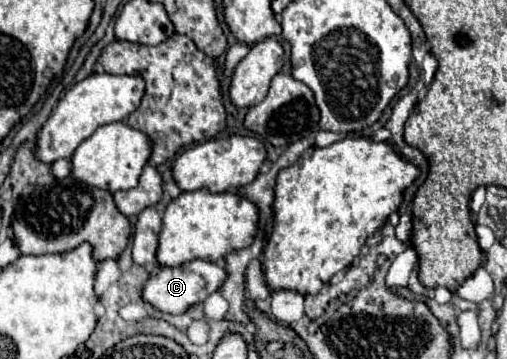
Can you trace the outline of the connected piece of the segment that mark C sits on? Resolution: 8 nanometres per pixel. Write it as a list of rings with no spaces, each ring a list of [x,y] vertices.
[[[193,259],[193,261],[187,261],[179,267],[161,267],[157,269],[157,273],[153,273],[143,291],[141,291],[141,297],[145,303],[153,305],[155,309],[159,311],[165,311],[165,313],[185,313],[191,305],[197,305],[201,303],[207,295],[215,293],[221,283],[225,281],[225,269],[215,265],[215,263],[209,263],[209,261],[203,261],[203,259]]]

